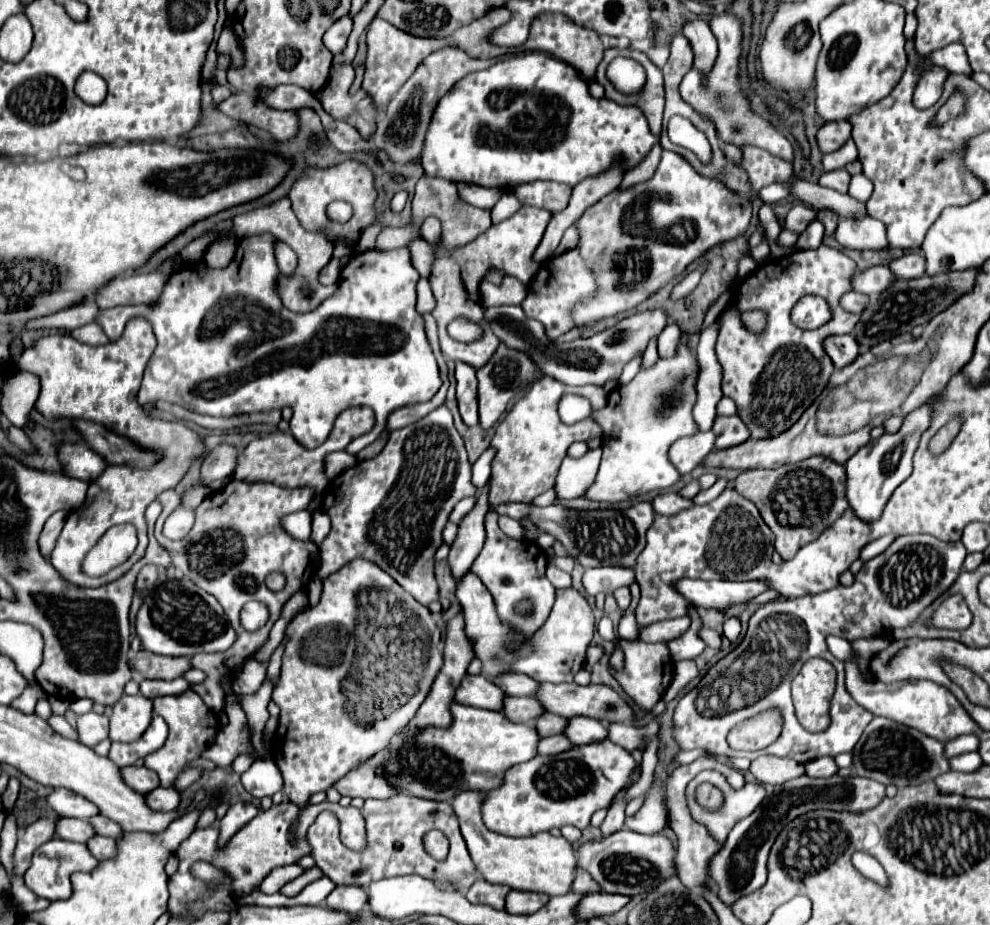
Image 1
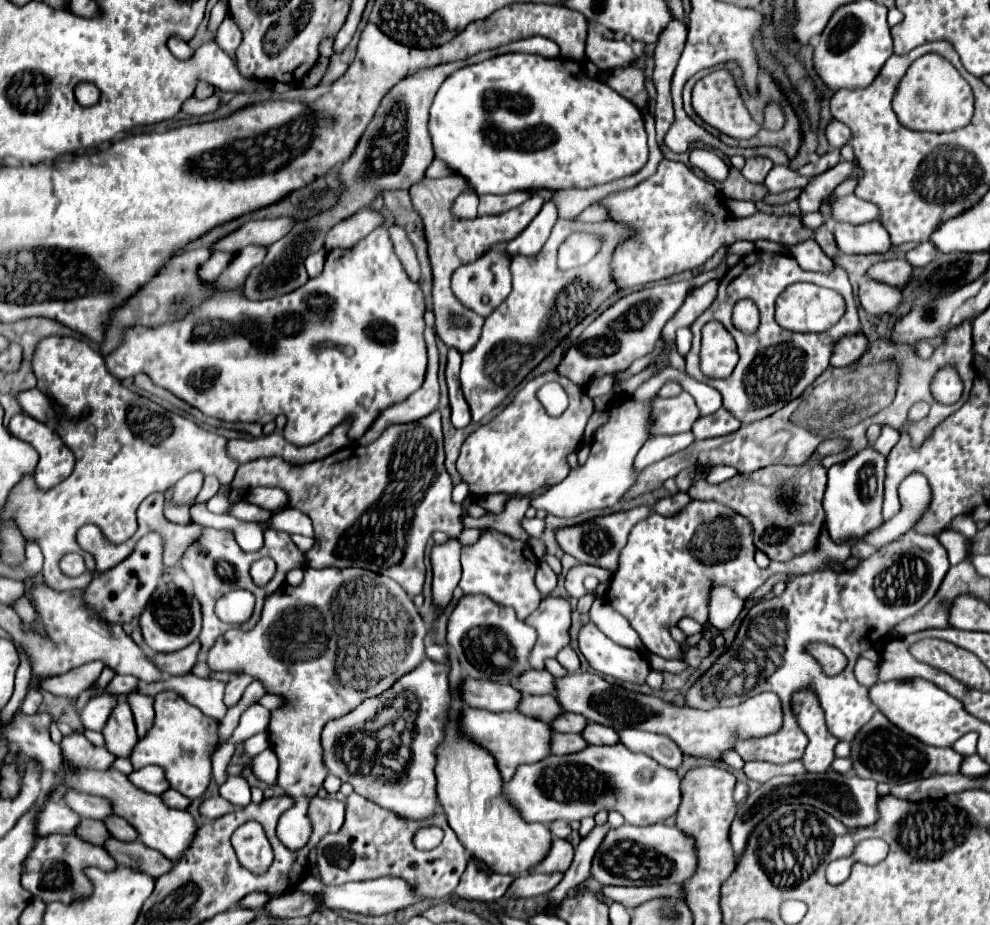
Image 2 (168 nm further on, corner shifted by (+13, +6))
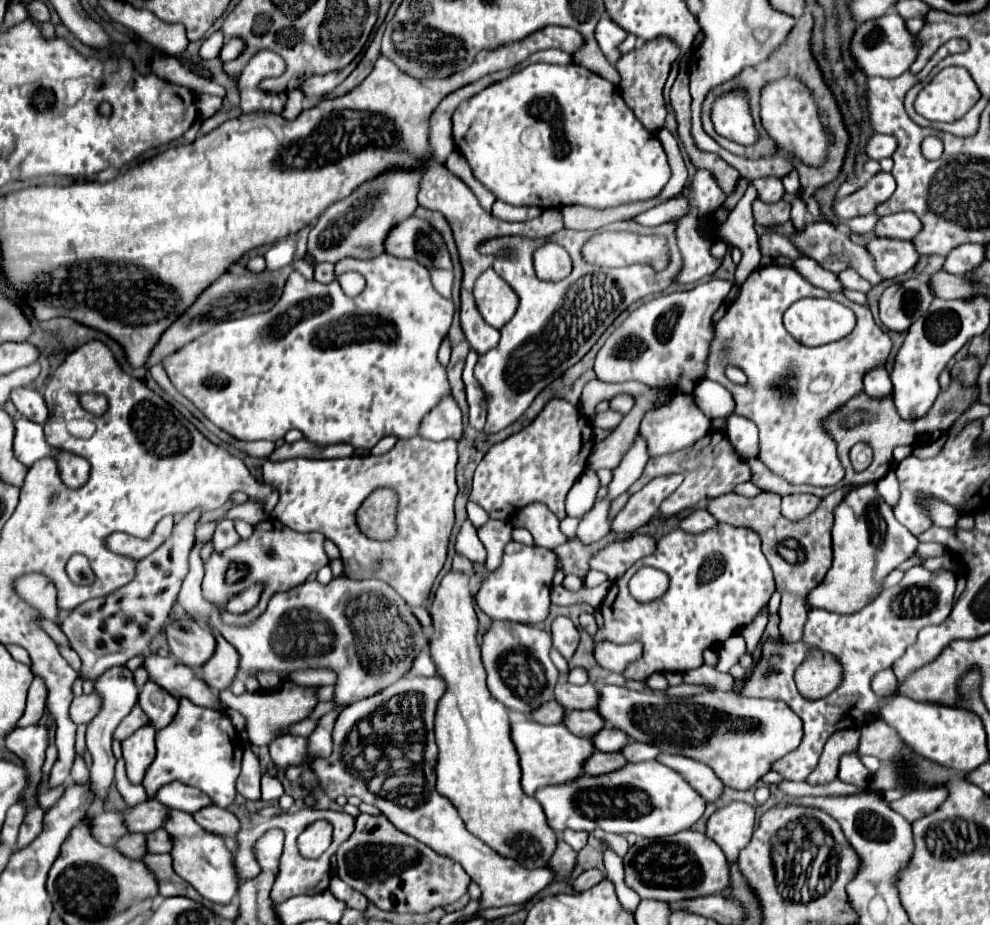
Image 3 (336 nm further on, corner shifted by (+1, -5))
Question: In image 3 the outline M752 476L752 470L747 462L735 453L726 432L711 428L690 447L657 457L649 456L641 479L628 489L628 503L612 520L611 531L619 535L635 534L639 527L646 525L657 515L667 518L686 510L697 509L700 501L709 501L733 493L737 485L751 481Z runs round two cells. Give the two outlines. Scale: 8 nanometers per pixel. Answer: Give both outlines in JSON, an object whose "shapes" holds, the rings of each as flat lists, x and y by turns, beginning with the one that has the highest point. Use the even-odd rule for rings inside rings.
{"shapes":[[[711,428,704,437,697,439,690,447,684,447,680,451,660,455,649,456,641,479,638,479,628,489,630,496,640,491,651,479,669,474,682,474,683,482,680,487,664,499,659,510,659,517,672,517,686,510,697,509,700,501,717,499,721,495,735,492,737,485,751,481,753,473,745,460,735,453,734,447,725,431]],[[669,474,651,479,640,491,628,499,628,503,611,522,611,531,622,534,635,534,639,527,659,514,664,499,672,495,683,482,682,474]]]}

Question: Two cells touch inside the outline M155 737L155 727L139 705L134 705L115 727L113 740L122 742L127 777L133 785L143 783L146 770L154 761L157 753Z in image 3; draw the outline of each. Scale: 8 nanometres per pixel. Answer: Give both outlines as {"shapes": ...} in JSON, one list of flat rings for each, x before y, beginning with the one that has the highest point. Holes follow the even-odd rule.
{"shapes":[[[134,705,129,711,128,715,125,715,118,727,115,727,113,740,121,741,127,739,135,731,138,731,141,727,151,726,150,718,147,718,146,713,142,711,139,705]],[[154,726,141,727,130,737,122,740,122,754,126,762,128,780,133,785,142,784,148,767,157,753]]]}

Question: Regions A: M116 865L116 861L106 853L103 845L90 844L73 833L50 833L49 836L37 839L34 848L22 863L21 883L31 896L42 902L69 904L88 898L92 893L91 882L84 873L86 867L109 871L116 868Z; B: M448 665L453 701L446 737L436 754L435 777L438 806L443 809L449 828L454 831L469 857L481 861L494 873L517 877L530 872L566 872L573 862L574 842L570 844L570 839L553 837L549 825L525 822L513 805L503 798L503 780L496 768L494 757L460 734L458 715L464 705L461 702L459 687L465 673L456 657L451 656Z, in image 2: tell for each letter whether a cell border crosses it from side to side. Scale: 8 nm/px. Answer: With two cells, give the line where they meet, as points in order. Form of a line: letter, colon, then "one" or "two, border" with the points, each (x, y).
A: one
B: two, border (553, 837), (545, 856), (529, 871)

